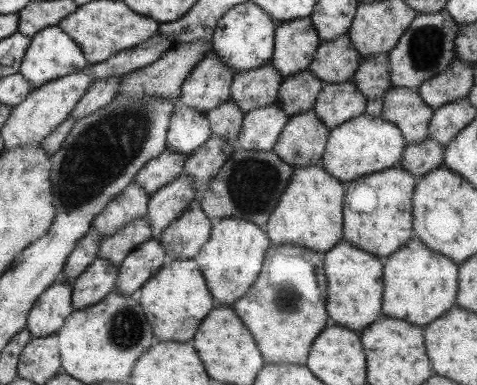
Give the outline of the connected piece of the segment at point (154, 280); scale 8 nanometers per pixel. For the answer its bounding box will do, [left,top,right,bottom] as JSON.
[135,258,212,341]

